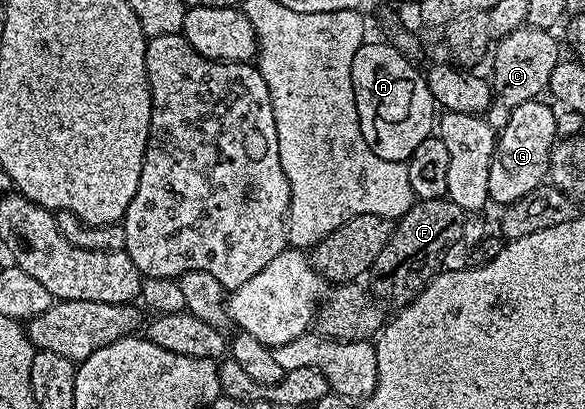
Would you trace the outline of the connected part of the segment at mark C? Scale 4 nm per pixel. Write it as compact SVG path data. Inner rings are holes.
M524 25L496 42L491 55L492 101L485 114L491 129L503 129L517 106L536 100L550 86L553 69L561 60L559 45L553 36L550 30Z

